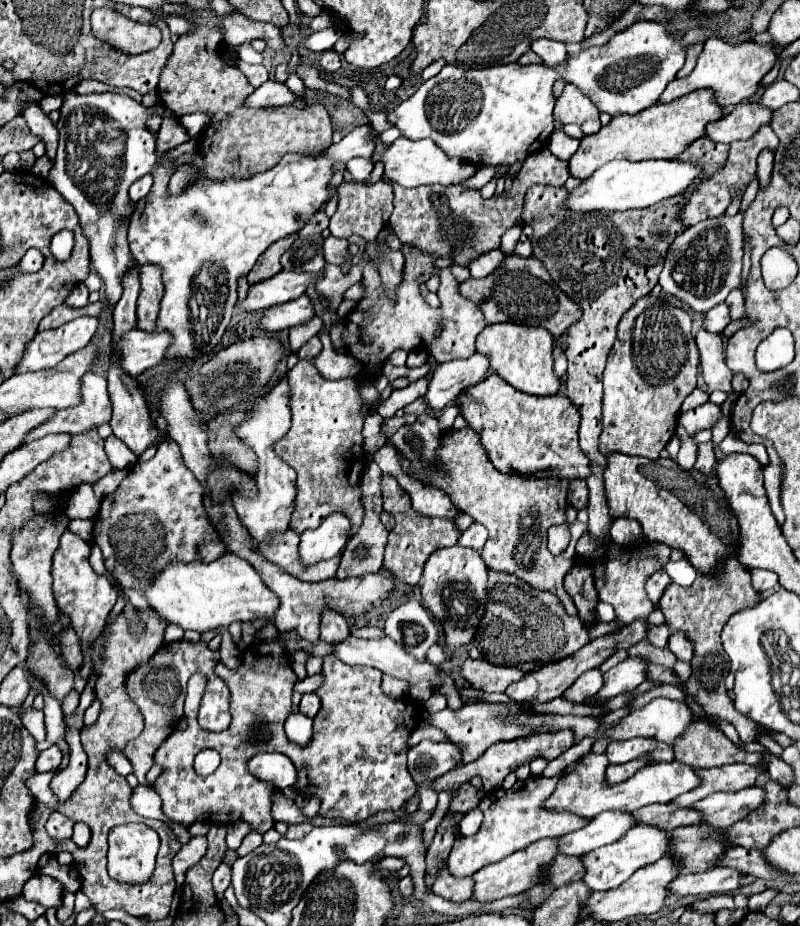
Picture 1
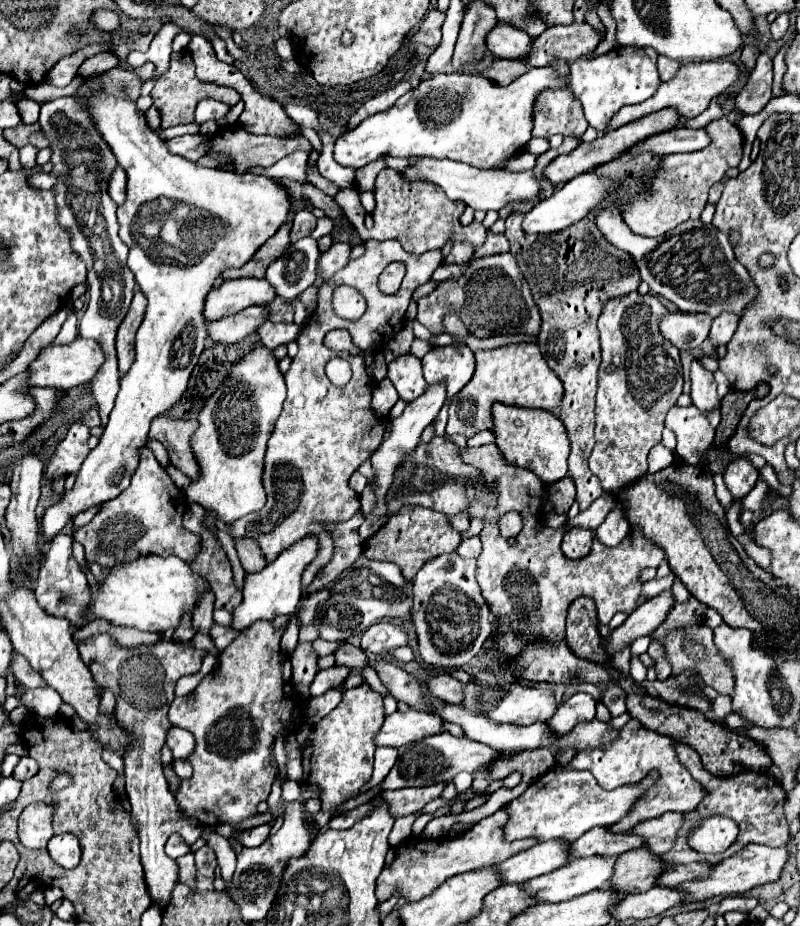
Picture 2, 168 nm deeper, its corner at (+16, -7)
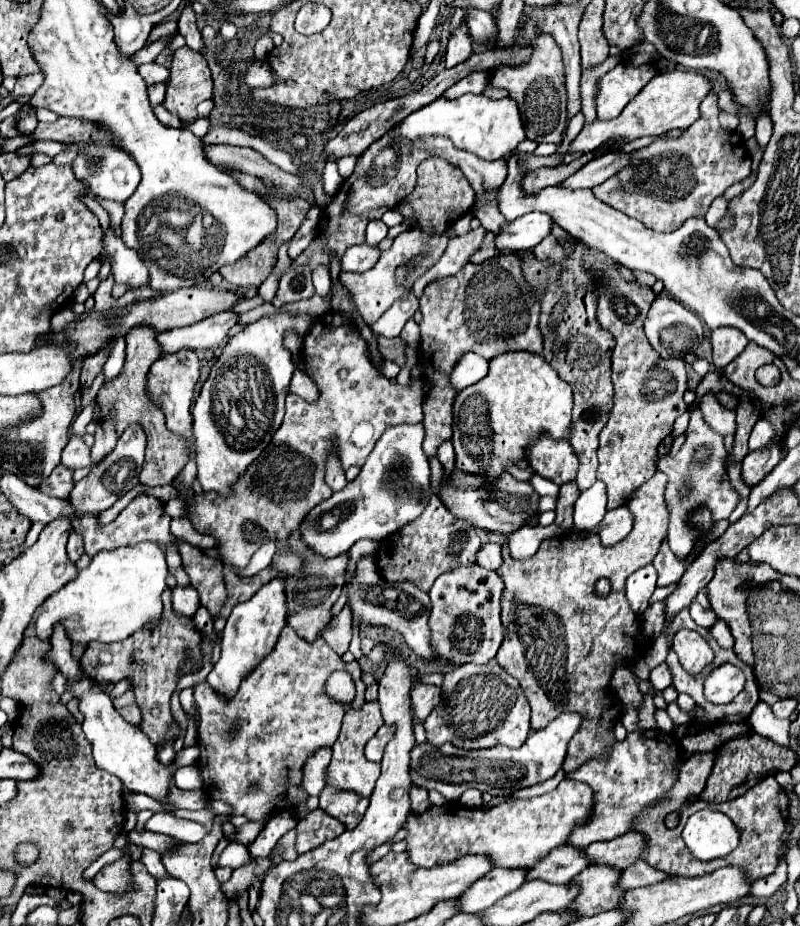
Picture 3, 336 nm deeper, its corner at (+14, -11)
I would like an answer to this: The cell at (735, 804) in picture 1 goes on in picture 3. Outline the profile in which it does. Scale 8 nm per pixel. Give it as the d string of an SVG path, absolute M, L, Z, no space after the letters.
M628 832L624 836L608 840L608 842L590 844L582 852L586 854L586 858L592 864L604 864L604 866L622 870L622 868L628 868L630 864L634 864L634 860L640 860L644 846L646 846L646 842L642 840L642 836L638 832Z

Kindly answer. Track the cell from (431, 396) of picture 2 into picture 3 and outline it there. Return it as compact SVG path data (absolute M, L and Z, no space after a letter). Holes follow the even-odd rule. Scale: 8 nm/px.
M396 424L382 432L376 448L368 456L362 472L346 488L334 492L328 500L314 506L306 518L300 522L300 538L316 554L324 558L334 558L346 554L354 542L360 538L384 540L394 534L418 514L424 512L432 490L430 490L430 466L422 450L424 426L422 424ZM322 514L336 514L338 524L332 530L320 528Z

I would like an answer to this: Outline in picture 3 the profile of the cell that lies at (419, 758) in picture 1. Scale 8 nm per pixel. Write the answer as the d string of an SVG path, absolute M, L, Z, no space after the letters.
M560 714L546 728L532 732L528 740L520 748L488 748L488 750L462 750L452 744L444 744L444 748L434 748L432 744L418 744L412 750L412 782L426 788L438 790L448 802L456 802L464 790L478 788L480 792L488 792L492 796L504 796L506 792L514 792L526 786L540 784L552 778L566 758L566 746L574 732L580 728L582 718L578 714Z

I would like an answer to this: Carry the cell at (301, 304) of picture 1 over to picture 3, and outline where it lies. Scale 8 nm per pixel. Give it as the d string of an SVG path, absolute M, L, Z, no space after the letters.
M218 312L200 320L192 326L172 328L158 332L158 344L168 354L178 350L200 350L200 348L214 348L220 346L222 340L228 338L228 330L238 322L238 314L234 312Z

